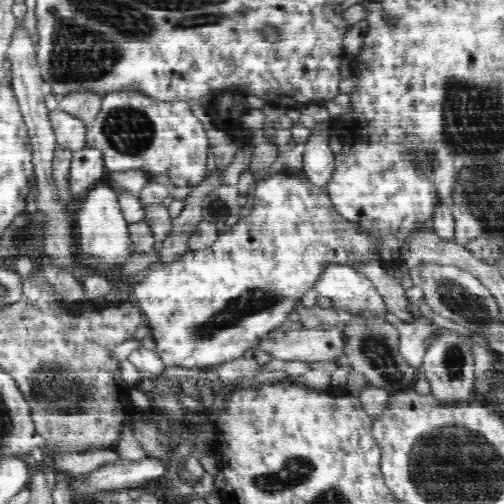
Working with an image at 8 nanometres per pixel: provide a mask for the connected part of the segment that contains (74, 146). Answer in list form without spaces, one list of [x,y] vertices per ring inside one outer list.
[[[59,109],[50,112],[49,120],[52,123],[58,146],[72,153],[85,147],[88,129],[86,123]]]

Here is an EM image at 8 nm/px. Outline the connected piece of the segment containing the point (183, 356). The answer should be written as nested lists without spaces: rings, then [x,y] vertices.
[[[283,171],[283,172],[281,172],[281,173],[277,173],[277,174],[274,174],[274,176],[270,176],[270,177],[269,177],[269,178],[266,178],[266,179],[261,179],[261,180],[259,180],[259,181],[256,181],[256,182],[255,182],[255,183],[256,183],[256,189],[255,189],[255,190],[254,190],[254,191],[253,191],[253,192],[254,192],[254,193],[253,193],[253,194],[252,194],[252,196],[253,196],[253,206],[252,206],[252,210],[251,210],[251,212],[250,212],[250,214],[248,214],[248,216],[245,216],[245,217],[244,217],[244,218],[240,218],[240,219],[239,219],[239,220],[234,220],[234,221],[233,221],[233,222],[232,222],[232,223],[231,223],[231,224],[230,224],[230,226],[229,226],[229,228],[228,228],[228,229],[227,229],[227,230],[226,230],[226,231],[224,231],[224,233],[223,233],[223,234],[219,234],[219,235],[218,235],[218,237],[217,237],[217,240],[216,240],[216,241],[215,241],[215,242],[214,242],[214,243],[213,243],[213,244],[212,244],[212,246],[210,246],[210,247],[208,247],[208,248],[204,248],[204,250],[194,250],[194,251],[191,251],[191,250],[188,250],[188,251],[186,251],[186,252],[185,252],[185,253],[184,253],[184,254],[183,254],[183,255],[182,255],[182,256],[181,256],[181,258],[180,258],[180,259],[178,259],[178,260],[175,260],[175,261],[174,261],[174,262],[171,262],[171,263],[170,263],[170,264],[161,264],[161,263],[158,263],[158,262],[157,262],[157,263],[156,263],[156,262],[154,262],[154,263],[152,263],[152,264],[151,264],[151,265],[150,265],[150,266],[148,266],[148,268],[145,268],[145,269],[144,269],[144,273],[146,273],[146,278],[142,278],[142,280],[140,280],[140,282],[138,282],[138,283],[135,283],[135,284],[134,284],[134,288],[133,288],[133,290],[134,290],[134,292],[133,292],[133,294],[132,294],[132,296],[131,296],[131,299],[135,299],[135,300],[136,300],[136,301],[137,301],[137,302],[138,302],[138,304],[139,304],[139,307],[140,307],[140,308],[141,308],[141,312],[142,312],[142,313],[143,313],[143,314],[145,314],[145,315],[146,315],[146,320],[147,320],[147,322],[148,322],[148,323],[149,323],[149,328],[150,328],[150,330],[151,330],[151,333],[150,333],[150,335],[151,335],[151,336],[152,336],[152,338],[153,338],[153,339],[154,339],[154,342],[155,342],[155,343],[156,343],[156,351],[158,351],[158,356],[160,356],[160,359],[162,359],[162,361],[164,361],[164,368],[167,368],[167,367],[168,367],[168,366],[182,366],[182,367],[184,367],[184,368],[196,368],[196,367],[198,367],[198,368],[205,368],[205,367],[208,367],[208,368],[210,368],[210,367],[212,367],[212,366],[218,366],[218,367],[219,367],[219,368],[220,368],[220,367],[221,367],[221,366],[222,366],[222,365],[224,365],[224,364],[227,364],[227,363],[229,363],[229,362],[230,362],[230,361],[231,361],[231,360],[234,360],[234,359],[236,359],[236,358],[240,358],[240,357],[242,357],[242,356],[243,356],[243,355],[245,355],[245,354],[247,354],[247,355],[248,355],[248,354],[249,354],[249,353],[250,353],[250,351],[251,351],[251,349],[252,349],[252,348],[254,348],[254,346],[256,346],[256,344],[258,344],[258,342],[262,342],[262,340],[264,340],[264,338],[266,338],[266,334],[270,334],[270,333],[272,333],[272,330],[275,330],[275,329],[276,329],[276,328],[278,328],[278,327],[280,327],[280,326],[282,326],[282,324],[283,324],[283,322],[285,322],[285,321],[286,321],[286,320],[287,320],[287,318],[288,318],[288,316],[289,316],[289,314],[290,314],[290,313],[291,313],[291,312],[292,312],[292,310],[294,310],[294,308],[296,308],[296,306],[298,306],[298,304],[301,304],[301,302],[300,302],[300,298],[302,298],[302,296],[304,296],[304,294],[306,294],[306,292],[308,292],[308,290],[312,290],[312,288],[314,288],[314,286],[315,286],[315,284],[316,284],[316,282],[318,282],[318,278],[320,278],[320,274],[322,274],[322,270],[324,270],[324,268],[326,268],[326,266],[328,266],[328,264],[343,264],[343,265],[344,265],[344,266],[352,266],[352,267],[354,267],[354,268],[355,268],[355,269],[356,269],[356,268],[358,268],[358,262],[370,262],[370,261],[372,261],[372,260],[376,260],[376,261],[378,261],[378,260],[380,260],[380,261],[381,261],[381,262],[383,262],[383,263],[384,263],[384,261],[382,261],[382,260],[381,260],[381,259],[380,259],[380,258],[379,258],[379,252],[378,252],[378,247],[376,247],[376,244],[378,244],[378,239],[376,239],[376,235],[374,235],[374,234],[372,234],[372,233],[362,233],[362,229],[360,229],[360,225],[356,225],[356,223],[352,223],[352,222],[350,222],[350,221],[348,221],[348,220],[346,220],[346,219],[344,219],[344,217],[342,217],[342,216],[340,216],[340,213],[338,213],[338,212],[336,212],[336,207],[334,207],[334,205],[332,205],[332,201],[331,201],[331,198],[330,198],[330,195],[328,195],[328,189],[327,189],[327,188],[319,188],[319,187],[318,187],[318,186],[315,186],[315,185],[314,185],[314,184],[313,184],[313,183],[312,183],[312,182],[311,182],[311,181],[310,181],[310,180],[309,180],[309,179],[308,179],[308,178],[307,178],[307,176],[306,176],[306,175],[305,175],[305,174],[304,174],[304,173],[303,173],[303,171],[302,171],[302,172],[300,172],[300,176],[295,176],[295,175],[293,175],[293,174],[288,174],[288,173],[287,173],[287,172],[285,172],[285,171]]]

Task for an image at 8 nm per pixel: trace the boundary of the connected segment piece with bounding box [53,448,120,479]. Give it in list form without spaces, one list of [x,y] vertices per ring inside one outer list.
[[[110,448],[58,454],[53,457],[53,461],[56,472],[65,473],[73,479],[78,475],[85,475],[100,468],[102,464],[114,462],[119,457],[118,453]]]

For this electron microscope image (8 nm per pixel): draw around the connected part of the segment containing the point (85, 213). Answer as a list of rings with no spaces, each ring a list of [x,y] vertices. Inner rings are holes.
[[[106,178],[96,184],[92,190],[84,194],[78,208],[78,221],[76,222],[76,240],[78,241],[78,252],[87,254],[98,263],[125,262],[135,250],[132,239],[129,237],[129,223],[126,222],[118,203],[118,190],[109,188]]]

